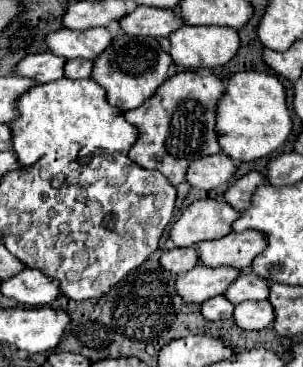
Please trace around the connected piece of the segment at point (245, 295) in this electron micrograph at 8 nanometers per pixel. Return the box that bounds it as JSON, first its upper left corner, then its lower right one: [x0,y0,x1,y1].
[223,273,269,305]

